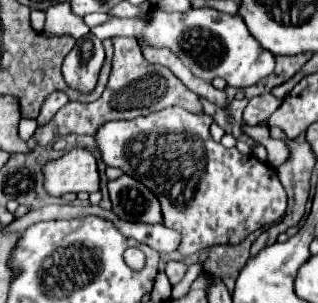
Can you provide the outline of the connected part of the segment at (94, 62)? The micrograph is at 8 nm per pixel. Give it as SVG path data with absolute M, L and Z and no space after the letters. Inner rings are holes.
M91 32L81 36L63 62L63 78L67 86L81 94L91 94L97 86L103 60L105 52L101 40Z

